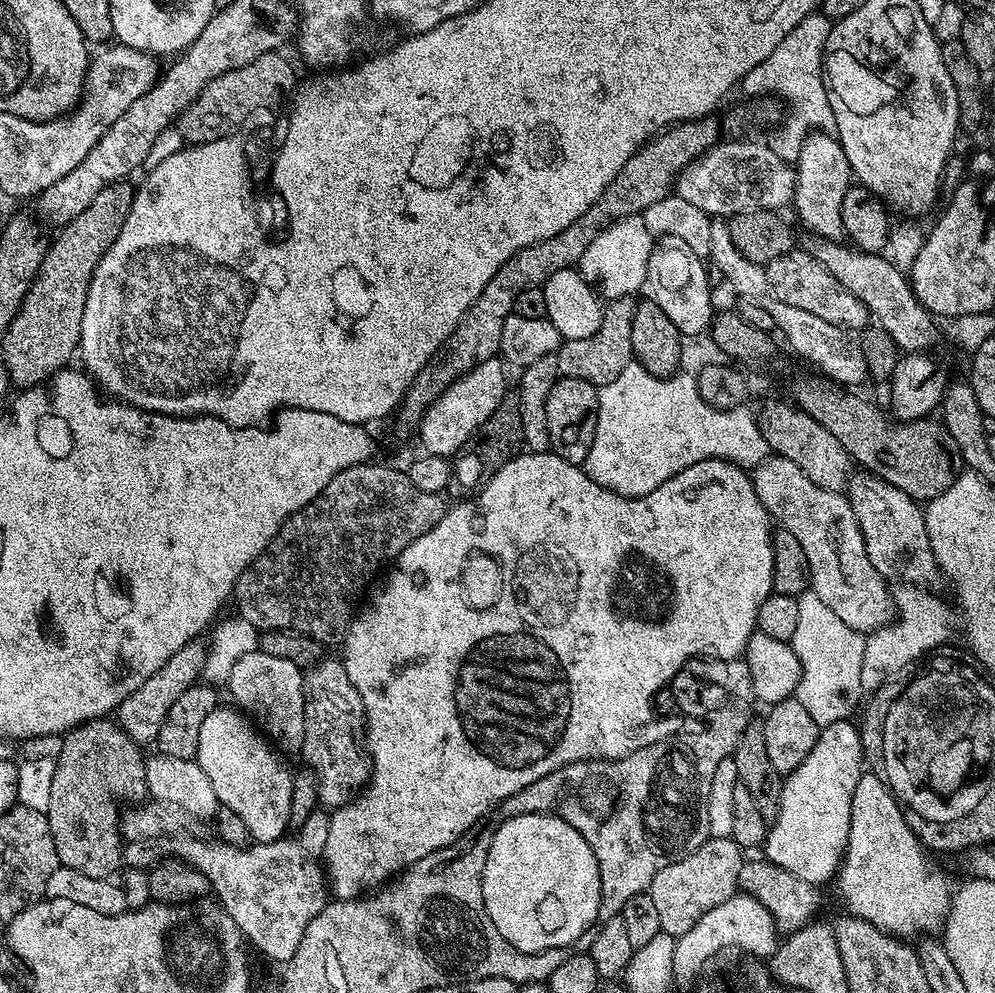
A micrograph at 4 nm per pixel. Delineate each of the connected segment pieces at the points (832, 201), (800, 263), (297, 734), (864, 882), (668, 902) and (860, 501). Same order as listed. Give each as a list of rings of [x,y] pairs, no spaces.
[[[823,130],[813,131],[804,140],[795,170],[794,209],[796,208],[797,214],[800,215],[801,222],[808,227],[807,231],[811,235],[839,241],[844,236],[842,198],[846,198],[849,187],[854,180],[839,140],[836,139],[835,135]]]
[[[803,250],[787,252],[782,258],[774,258],[774,262],[766,265],[766,271],[771,295],[777,296],[782,302],[798,306],[798,310],[806,310],[834,326],[849,330],[863,329],[869,323],[867,306],[842,286],[842,283],[834,278],[834,274],[810,253]]]
[[[259,650],[242,654],[242,658],[234,662],[234,670],[230,670],[226,691],[236,699],[235,707],[251,717],[255,727],[281,753],[300,752],[306,730],[304,672],[294,662]]]
[[[864,770],[854,789],[853,805],[850,806],[849,838],[844,858],[834,877],[836,892],[851,915],[868,920],[875,928],[897,938],[939,933],[943,929],[944,919],[948,916],[953,885],[948,885],[943,870],[934,861],[928,860],[928,852],[920,845],[923,843],[921,837],[917,836],[915,827],[908,823],[905,809],[892,795],[887,783],[877,773],[876,776],[870,770]]]
[[[709,838],[686,858],[670,862],[658,870],[648,887],[648,896],[654,898],[658,909],[660,930],[675,938],[686,934],[702,914],[725,902],[738,892],[740,867],[745,863],[745,853],[731,838]]]
[[[859,471],[846,485],[846,495],[862,530],[870,564],[886,580],[904,578],[912,586],[932,586],[942,570],[930,546],[929,532],[921,505],[897,487],[891,487],[872,473]]]

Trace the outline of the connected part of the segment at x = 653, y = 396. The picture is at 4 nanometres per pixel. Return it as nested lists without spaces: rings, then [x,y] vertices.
[[[631,362],[622,370],[618,378],[609,385],[599,389],[601,402],[596,411],[596,429],[594,430],[594,442],[590,446],[590,454],[586,454],[582,465],[588,477],[594,482],[598,482],[598,486],[602,486],[606,490],[610,490],[619,496],[645,496],[650,494],[650,490],[658,490],[658,486],[662,486],[662,482],[666,482],[670,478],[674,478],[674,474],[678,474],[682,470],[686,470],[686,466],[694,466],[694,462],[702,462],[703,460],[728,460],[732,464],[738,464],[745,470],[751,470],[757,464],[768,459],[770,449],[766,438],[760,429],[760,421],[755,411],[751,412],[751,407],[741,406],[731,408],[730,410],[720,410],[714,406],[710,406],[703,398],[702,394],[698,394],[698,386],[696,385],[696,377],[690,371],[677,371],[671,376],[655,376],[650,374],[650,370],[646,370],[640,364]]]

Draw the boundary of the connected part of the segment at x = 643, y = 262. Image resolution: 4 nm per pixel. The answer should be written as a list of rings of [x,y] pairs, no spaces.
[[[643,215],[627,216],[616,220],[590,246],[586,246],[586,254],[582,254],[578,272],[584,275],[588,284],[593,284],[604,295],[605,301],[617,300],[623,296],[635,297],[636,291],[643,289],[648,282],[648,263],[654,247],[654,238],[650,230],[646,230]]]

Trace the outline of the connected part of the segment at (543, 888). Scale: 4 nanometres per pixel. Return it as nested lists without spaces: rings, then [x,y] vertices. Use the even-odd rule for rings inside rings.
[[[529,812],[507,817],[502,822],[489,837],[489,850],[480,882],[483,904],[495,929],[520,953],[541,953],[574,944],[599,916],[601,873],[598,872],[593,848],[576,827],[552,812]]]

